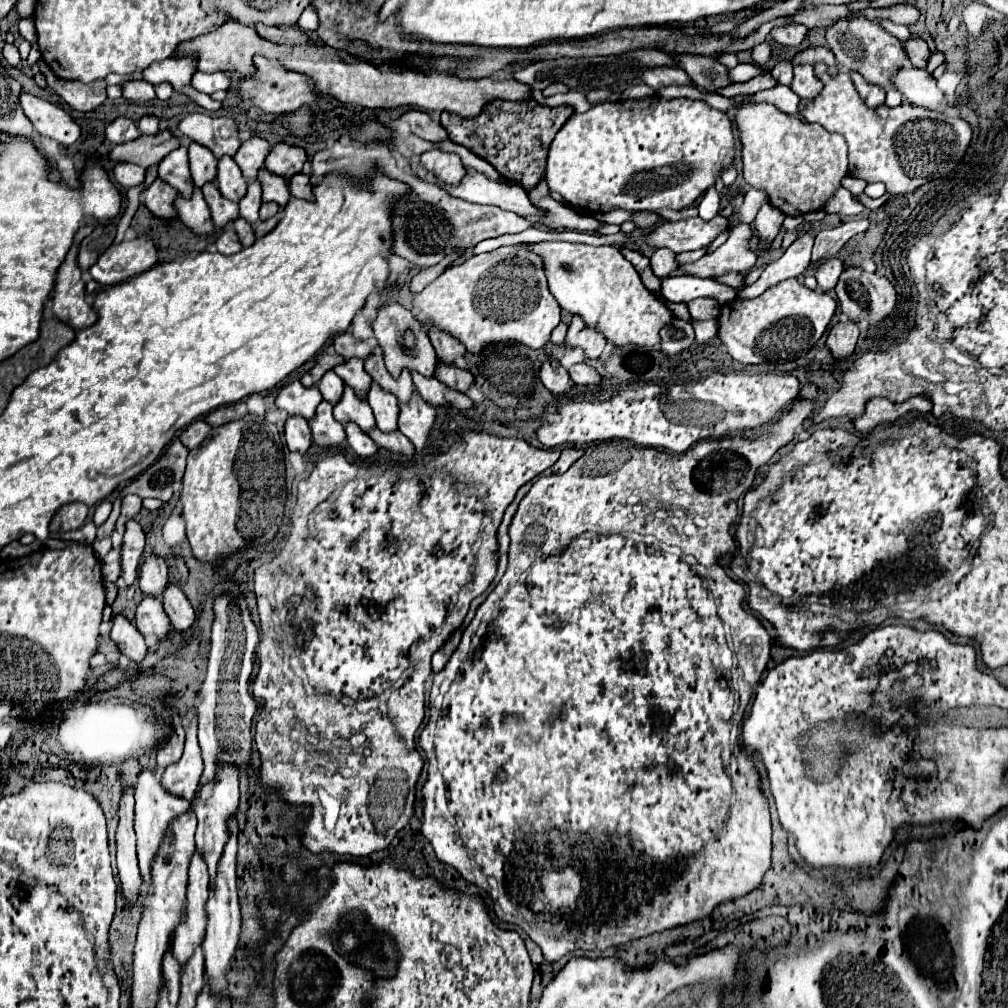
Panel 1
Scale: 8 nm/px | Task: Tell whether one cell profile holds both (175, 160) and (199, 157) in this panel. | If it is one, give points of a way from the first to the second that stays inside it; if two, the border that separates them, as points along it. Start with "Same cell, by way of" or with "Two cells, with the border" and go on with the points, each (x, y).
Two cells, with the border (187, 145), (189, 168), (191, 178), (193, 179), (195, 187)

